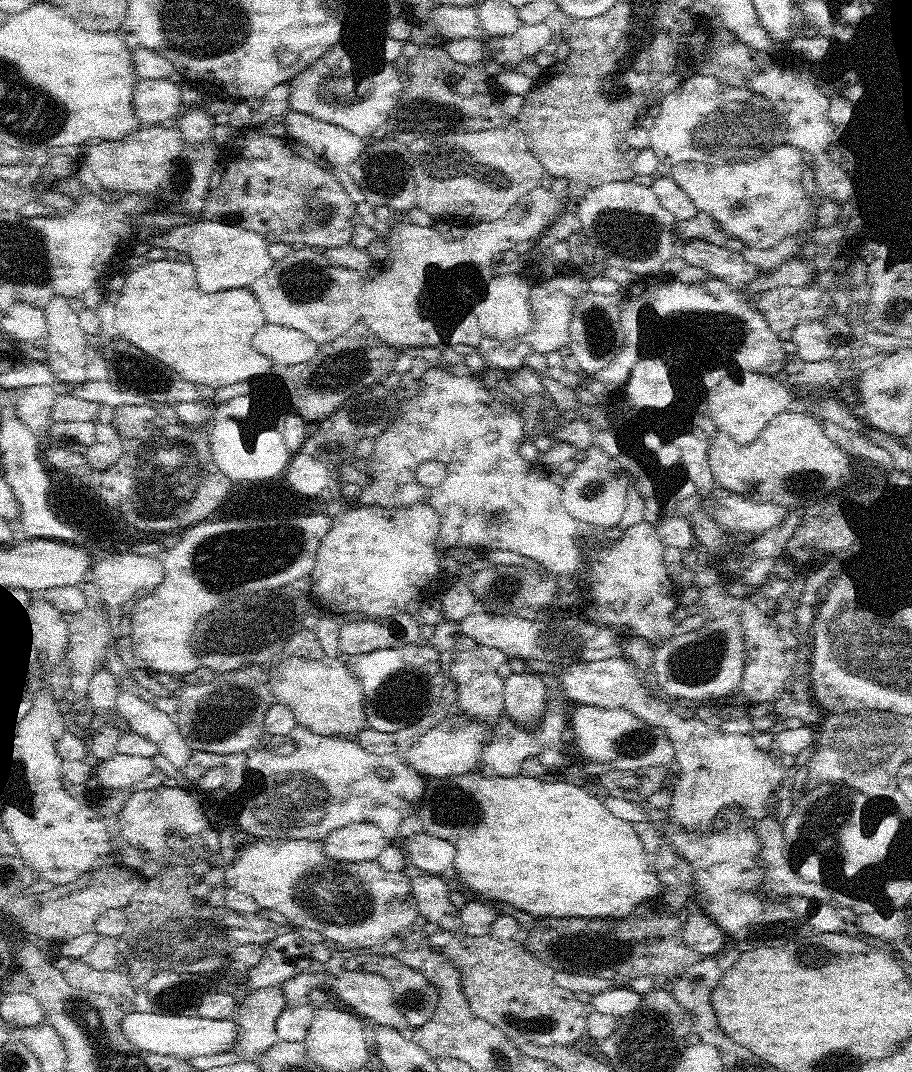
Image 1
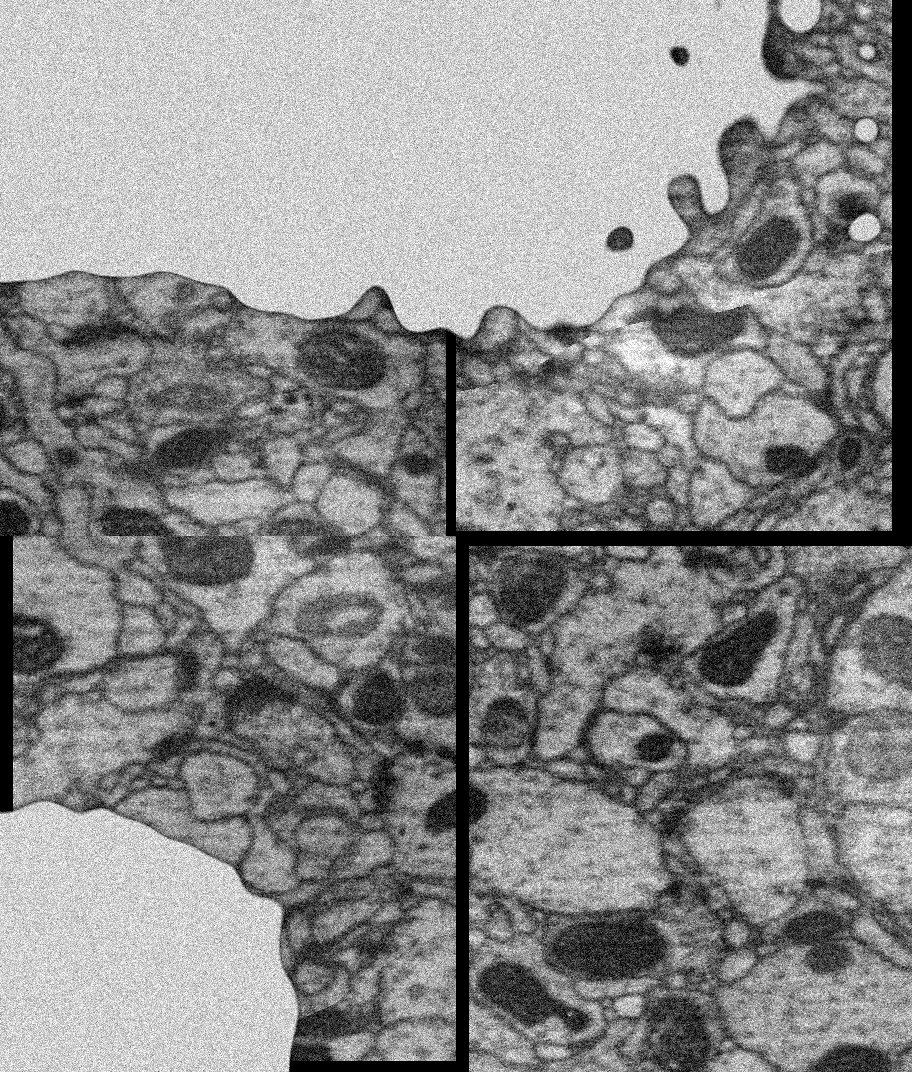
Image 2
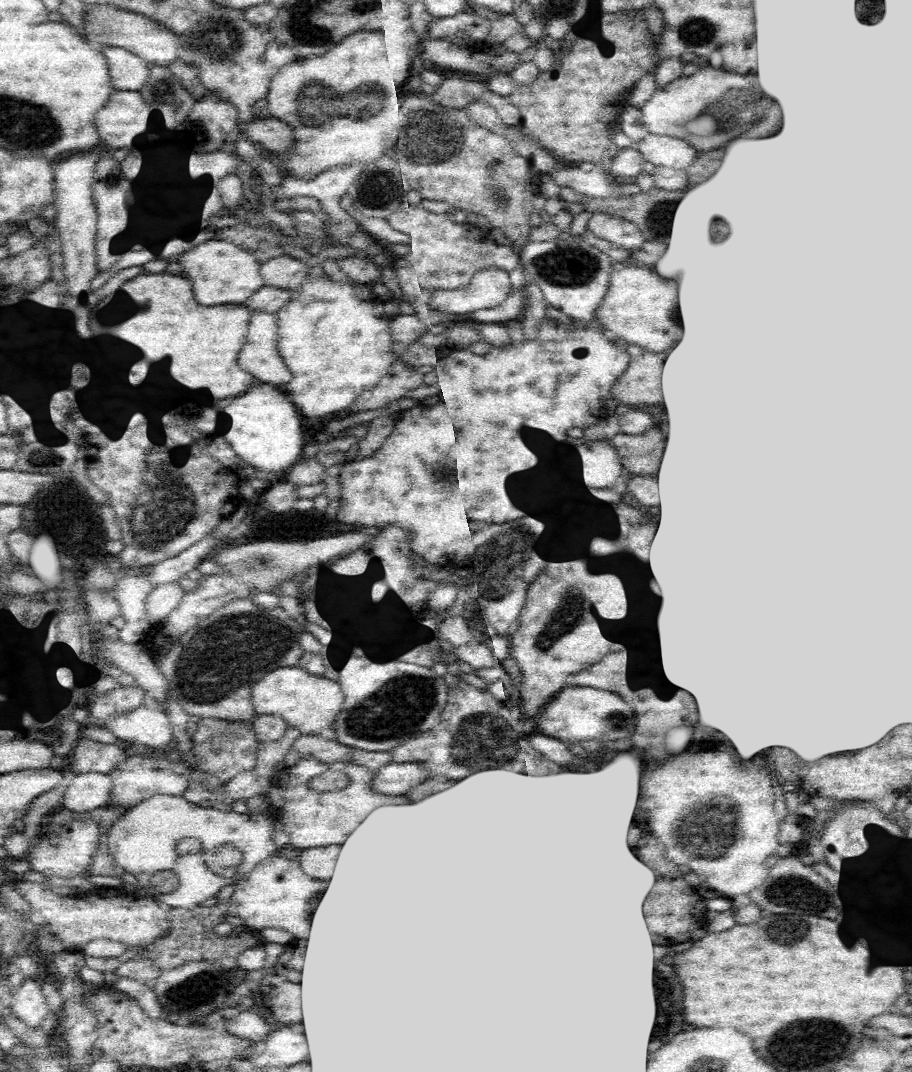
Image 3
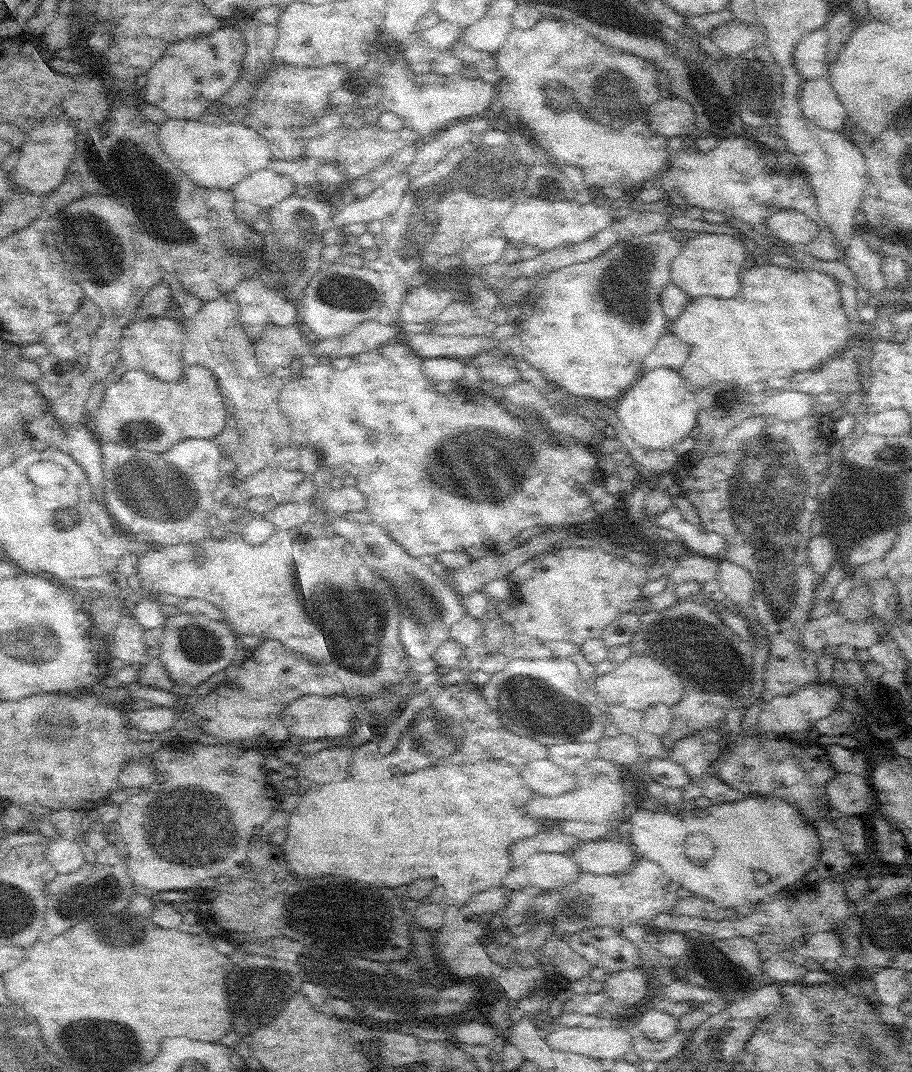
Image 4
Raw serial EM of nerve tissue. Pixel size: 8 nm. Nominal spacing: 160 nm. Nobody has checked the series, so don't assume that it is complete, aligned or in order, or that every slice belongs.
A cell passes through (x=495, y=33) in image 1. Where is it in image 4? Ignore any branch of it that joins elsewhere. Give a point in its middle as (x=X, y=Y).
(x=460, y=2)

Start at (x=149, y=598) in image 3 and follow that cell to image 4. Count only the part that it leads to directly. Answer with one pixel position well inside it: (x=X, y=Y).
(x=737, y=584)

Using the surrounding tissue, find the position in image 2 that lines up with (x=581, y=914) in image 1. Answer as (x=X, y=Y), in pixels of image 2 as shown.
(x=608, y=917)

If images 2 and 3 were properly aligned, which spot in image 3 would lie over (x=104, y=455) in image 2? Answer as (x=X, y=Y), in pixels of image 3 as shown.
(x=103, y=1014)

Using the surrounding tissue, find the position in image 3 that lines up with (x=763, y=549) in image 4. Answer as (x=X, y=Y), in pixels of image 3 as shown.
(x=160, y=553)

